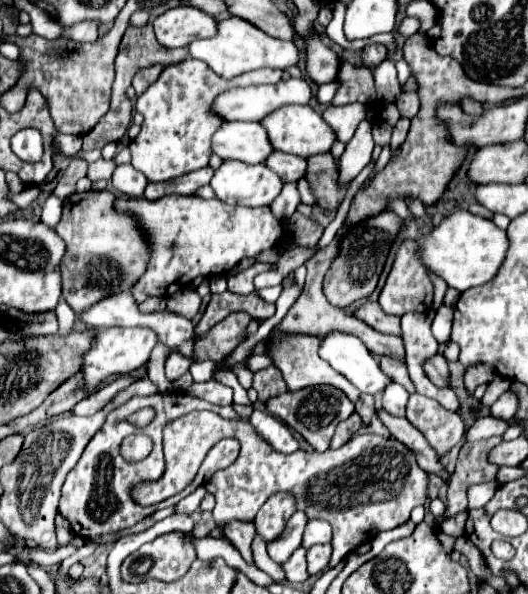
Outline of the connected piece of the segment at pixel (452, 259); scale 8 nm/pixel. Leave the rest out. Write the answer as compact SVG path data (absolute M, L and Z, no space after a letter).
M457 209L433 231L417 239L417 257L431 273L441 277L449 287L463 293L471 287L491 281L497 275L507 247L509 241L505 231L501 231L493 221L481 215L473 215L467 209Z

